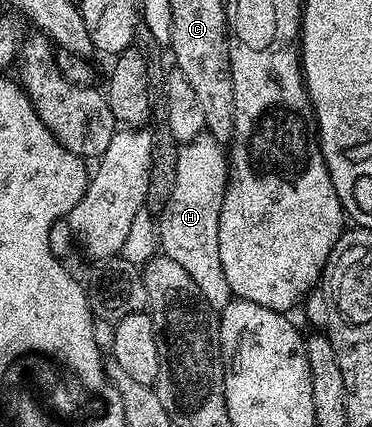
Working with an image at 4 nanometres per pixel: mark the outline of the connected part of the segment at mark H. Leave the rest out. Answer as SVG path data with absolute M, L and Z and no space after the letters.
M206 133L184 142L174 156L172 189L157 221L162 254L183 267L215 311L225 309L231 290L219 260L218 221L229 174L224 149Z

